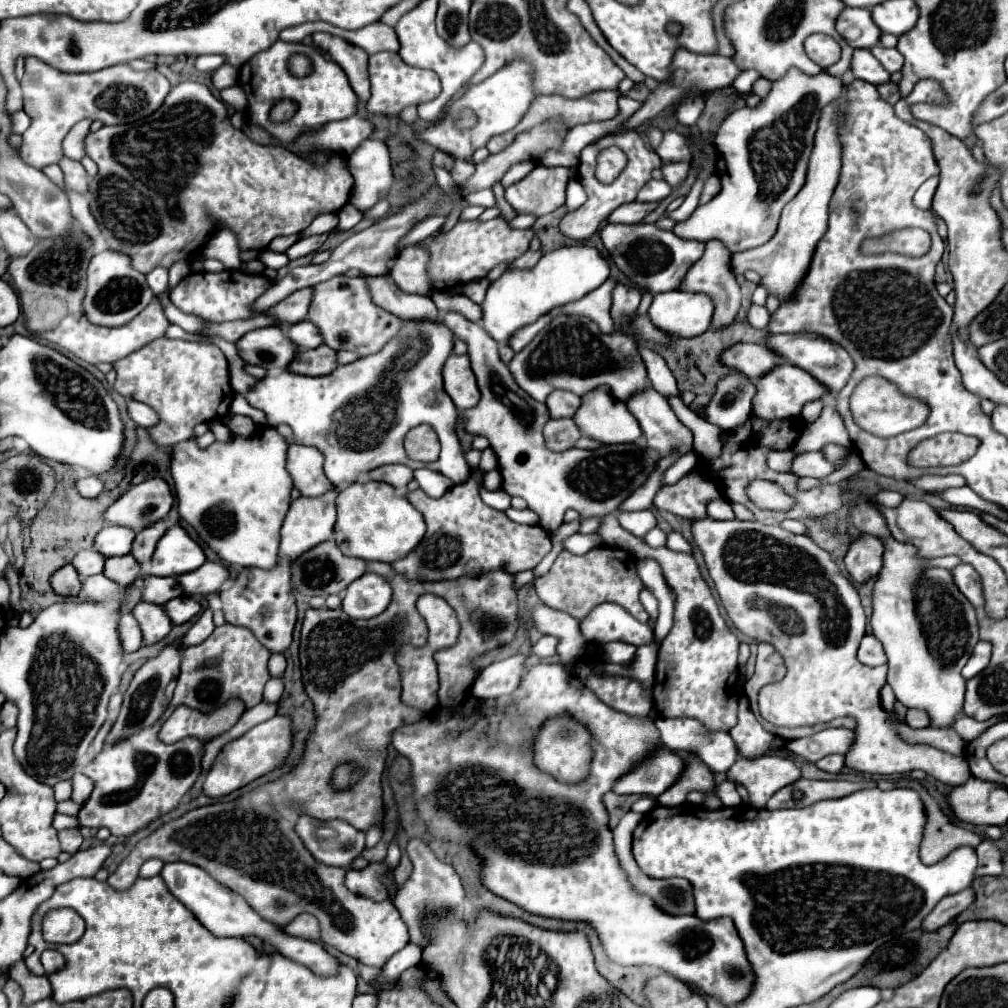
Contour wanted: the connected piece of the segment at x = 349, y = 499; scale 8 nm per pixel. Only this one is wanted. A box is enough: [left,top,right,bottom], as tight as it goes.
[334,481,426,563]

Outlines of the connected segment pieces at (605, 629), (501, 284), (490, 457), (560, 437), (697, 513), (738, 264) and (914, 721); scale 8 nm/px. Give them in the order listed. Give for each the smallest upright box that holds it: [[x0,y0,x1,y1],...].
[[582,603,654,645],[480,245,610,345],[478,449,496,471],[544,419,582,451],[652,473,722,519],[732,101,840,303],[904,709,928,729]]

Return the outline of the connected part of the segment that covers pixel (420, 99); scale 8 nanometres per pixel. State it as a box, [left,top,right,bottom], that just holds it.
[368,53,440,115]

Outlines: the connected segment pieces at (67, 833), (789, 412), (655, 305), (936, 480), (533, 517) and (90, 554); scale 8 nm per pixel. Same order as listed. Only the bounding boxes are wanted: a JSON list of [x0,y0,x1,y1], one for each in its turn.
[[58,827,82,853],[752,363,828,421],[648,291,714,339],[908,475,966,491],[505,507,539,525],[72,549,104,577]]

